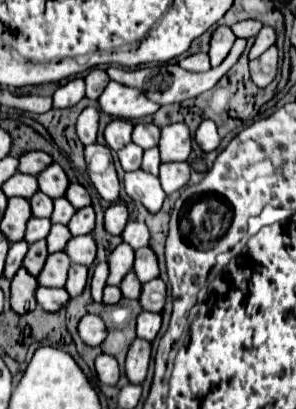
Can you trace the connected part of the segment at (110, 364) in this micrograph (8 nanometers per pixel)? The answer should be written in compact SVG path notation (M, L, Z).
M100 354L96 358L96 372L98 372L100 382L110 384L110 386L114 386L118 382L118 378L120 378L118 362L116 362L114 356L108 356L108 354Z

